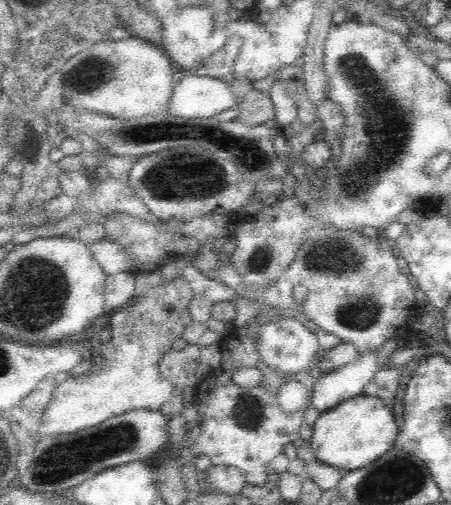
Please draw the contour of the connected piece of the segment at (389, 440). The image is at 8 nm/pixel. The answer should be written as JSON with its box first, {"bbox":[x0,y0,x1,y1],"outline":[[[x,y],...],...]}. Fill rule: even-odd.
{"bbox":[311,395,399,473],"outline":[[[358,395],[323,411],[313,425],[311,448],[315,459],[343,473],[374,463],[381,455],[394,448],[399,427],[393,411],[379,397]]]}

